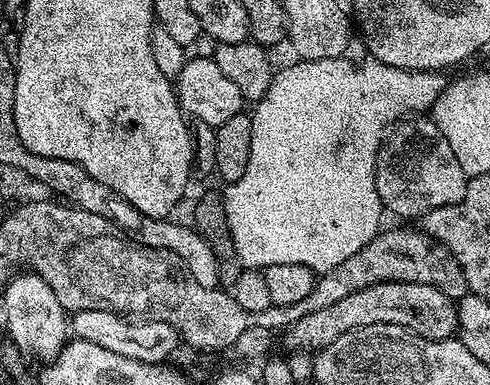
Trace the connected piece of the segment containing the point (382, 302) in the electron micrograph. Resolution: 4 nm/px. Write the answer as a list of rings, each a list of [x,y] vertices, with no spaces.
[[[389,280],[383,284],[373,284],[356,290],[348,294],[348,298],[340,298],[340,302],[332,302],[332,306],[324,306],[324,310],[316,310],[300,318],[285,329],[284,336],[294,348],[321,350],[336,342],[340,334],[348,334],[360,326],[377,324],[407,328],[420,338],[449,340],[458,330],[458,306],[455,301],[446,297],[444,290],[436,290],[436,286],[424,286],[420,282]]]

